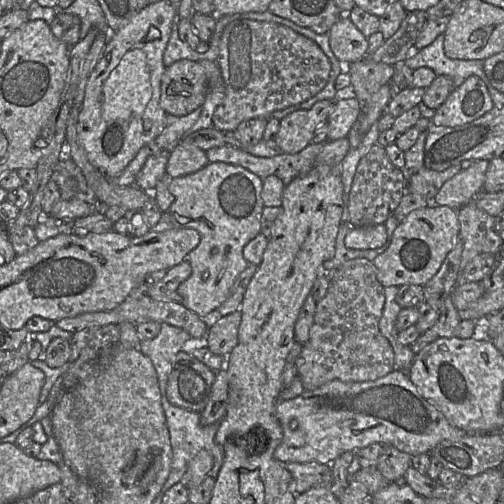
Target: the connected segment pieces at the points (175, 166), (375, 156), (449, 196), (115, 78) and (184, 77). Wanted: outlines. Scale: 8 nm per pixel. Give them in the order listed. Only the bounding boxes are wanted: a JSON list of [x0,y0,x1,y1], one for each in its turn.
[[166,143,208,178],[348,144,407,226],[433,160,488,210],[102,27,161,122],[160,59,209,116]]

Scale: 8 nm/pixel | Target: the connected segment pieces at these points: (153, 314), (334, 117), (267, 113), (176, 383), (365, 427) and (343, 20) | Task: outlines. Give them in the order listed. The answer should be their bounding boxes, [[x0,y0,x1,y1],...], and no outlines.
[[55,294,210,338],[327,98,360,141],[212,14,331,132],[167,353,216,413],[274,370,468,465],[328,15,368,64]]

